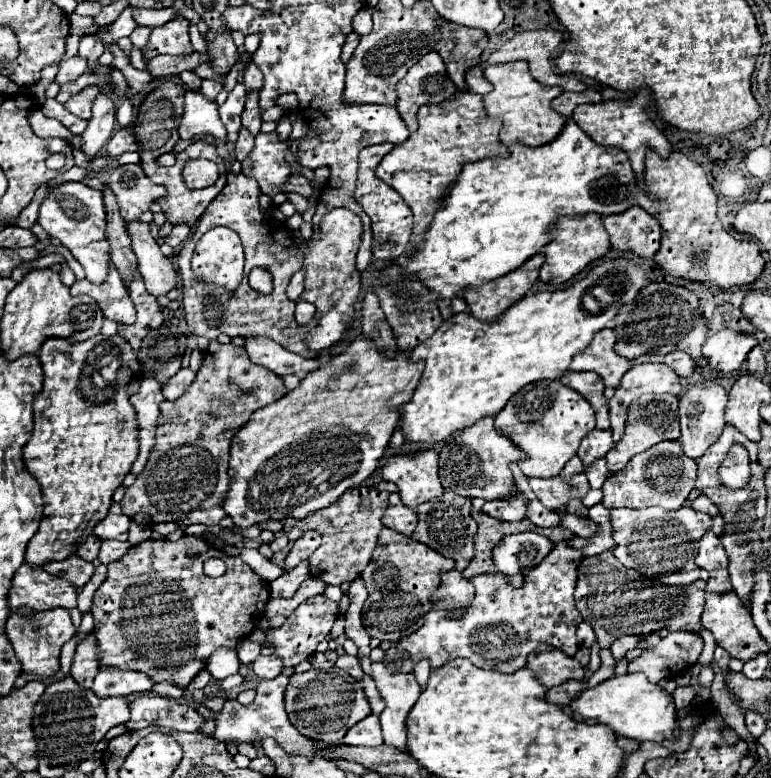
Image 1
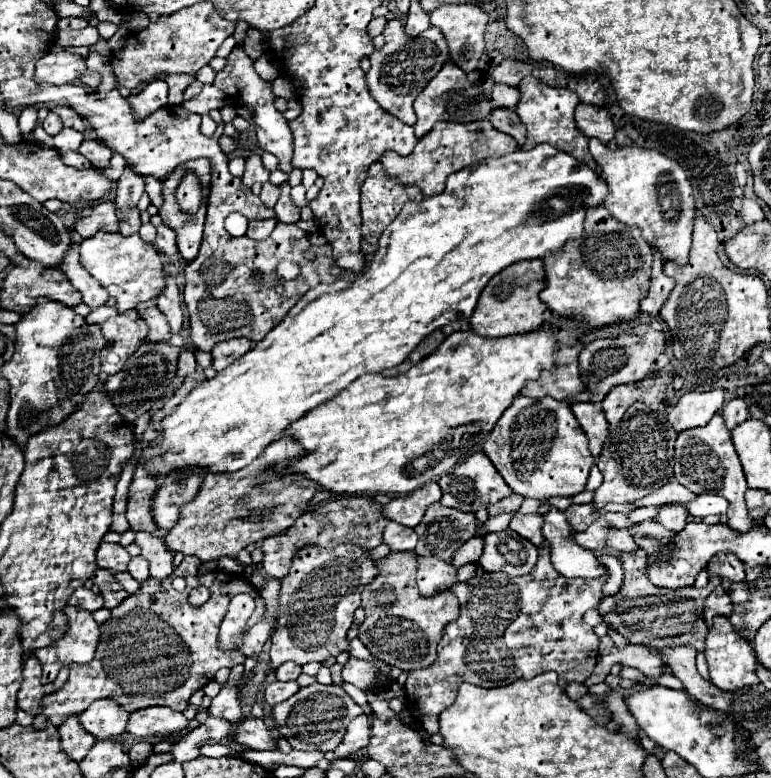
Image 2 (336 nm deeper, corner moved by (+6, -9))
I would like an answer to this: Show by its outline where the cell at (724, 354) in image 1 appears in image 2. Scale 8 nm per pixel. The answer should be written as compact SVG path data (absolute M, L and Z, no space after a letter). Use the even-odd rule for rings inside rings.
M720 388L710 392L686 392L678 400L678 404L670 410L668 422L672 424L676 434L680 434L690 428L706 426L710 418L718 410L722 410L722 406L724 406L724 390Z

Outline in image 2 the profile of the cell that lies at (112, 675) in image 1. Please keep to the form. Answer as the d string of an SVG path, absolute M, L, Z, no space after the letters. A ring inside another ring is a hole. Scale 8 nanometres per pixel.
M106 700L106 702L94 702L94 706L90 706L86 714L80 714L78 720L82 728L96 740L106 740L124 734L128 714L126 710L118 710L114 702Z

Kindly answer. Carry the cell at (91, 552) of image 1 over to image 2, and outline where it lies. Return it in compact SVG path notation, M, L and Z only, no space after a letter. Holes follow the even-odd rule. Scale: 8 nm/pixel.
M96 570L92 576L92 582L100 588L100 594L106 600L108 610L114 610L128 596L128 592L118 584L114 574L110 574L108 570Z

